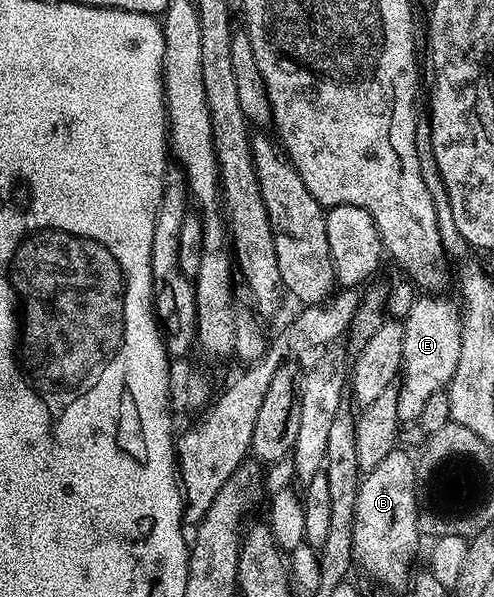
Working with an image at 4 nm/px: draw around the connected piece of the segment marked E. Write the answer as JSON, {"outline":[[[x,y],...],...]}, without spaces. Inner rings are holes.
{"outline":[[[419,296],[409,309],[407,317],[402,319],[405,332],[405,350],[403,352],[403,369],[397,382],[397,416],[400,423],[419,421],[421,410],[428,403],[429,396],[435,392],[447,390],[452,376],[457,372],[457,362],[461,357],[462,320],[461,310],[443,296]]]}

